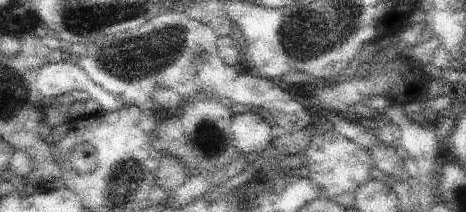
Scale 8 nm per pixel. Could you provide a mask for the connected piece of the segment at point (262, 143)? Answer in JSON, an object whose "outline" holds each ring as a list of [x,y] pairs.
{"outline":[[[244,112],[234,114],[231,123],[231,132],[236,147],[241,151],[242,158],[255,158],[262,154],[262,150],[273,139],[270,135],[271,125],[260,114]]]}

